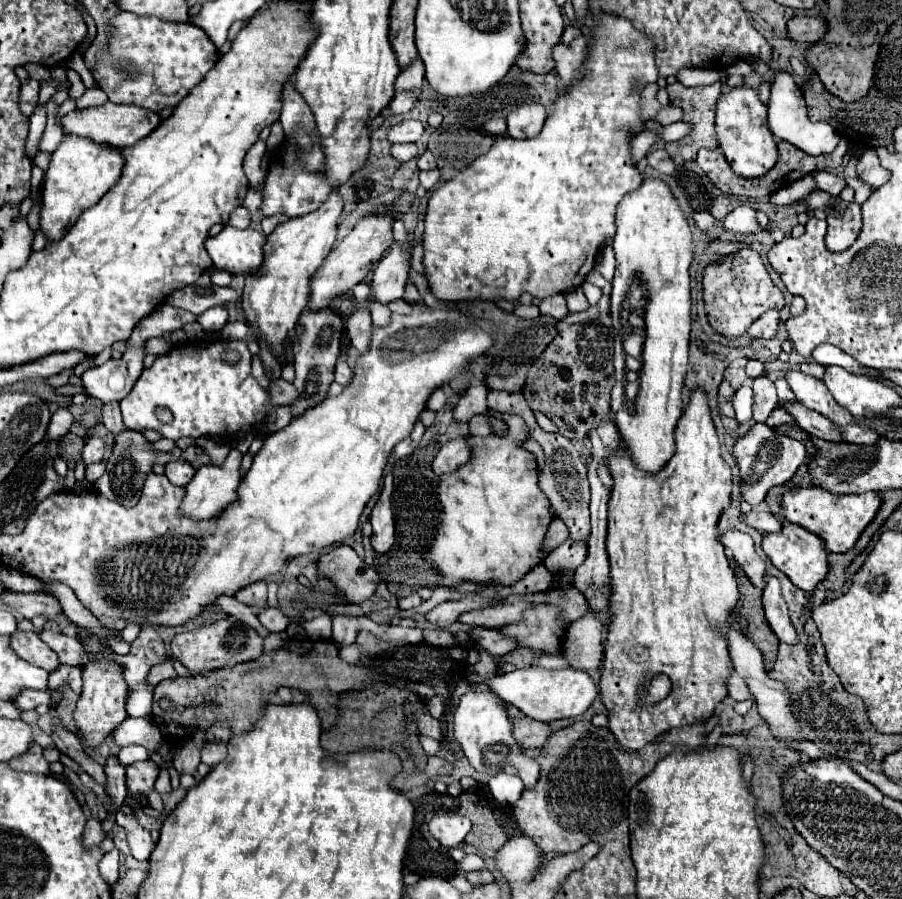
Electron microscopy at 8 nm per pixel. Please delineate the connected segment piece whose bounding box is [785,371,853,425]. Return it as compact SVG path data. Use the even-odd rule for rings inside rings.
M787 371L785 379L787 379L791 391L795 393L797 401L801 401L805 407L819 411L821 415L825 415L827 419L831 419L837 425L847 425L853 421L851 415L833 401L831 393L827 391L827 387L823 385L821 379L815 379L801 371Z

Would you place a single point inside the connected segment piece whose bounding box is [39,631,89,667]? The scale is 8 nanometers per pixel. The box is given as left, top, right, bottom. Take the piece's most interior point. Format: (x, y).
(70, 651)

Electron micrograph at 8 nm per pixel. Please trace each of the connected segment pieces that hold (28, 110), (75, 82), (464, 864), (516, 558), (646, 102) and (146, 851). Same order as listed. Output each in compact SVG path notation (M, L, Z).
M31 79L21 85L21 111L23 111L23 115L27 115L27 117L33 113L35 105L37 105L39 87L41 87L41 85L39 85L37 81L31 81Z
M67 69L67 79L71 83L71 87L69 87L69 99L75 101L75 99L79 99L85 93L85 85L83 85L81 77L73 69Z
M465 855L465 859L457 865L461 871L465 871L465 873L469 873L469 871L483 871L483 869L487 869L487 865L485 865L485 861L479 857L479 855Z
M503 415L503 421L509 425L505 437L489 435L489 437L471 437L473 443L473 457L467 465L463 465L455 475L441 477L439 483L439 499L443 505L441 525L427 551L427 559L435 563L435 567L443 573L445 587L451 587L461 581L475 581L475 583L503 583L513 585L519 581L529 569L543 561L541 543L547 533L547 527L553 519L551 505L543 491L537 487L537 467L531 459L533 455L525 451L519 443L527 439L527 425L521 417Z
M647 85L641 93L641 115L643 119L655 119L661 111L661 103L657 101L657 85Z
M121 811L117 813L115 821L117 821L123 829L127 829L127 841L129 841L129 847L131 847L131 855L133 855L137 861L147 863L149 857L151 857L151 853L153 853L153 847L155 847L149 831L143 829L143 827L137 823L135 817L127 817L127 815L121 813Z

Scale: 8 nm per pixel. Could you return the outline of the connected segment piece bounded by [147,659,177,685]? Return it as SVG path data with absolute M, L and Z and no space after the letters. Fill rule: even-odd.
M167 659L163 665L153 665L151 667L151 673L147 675L147 683L157 685L157 683L161 683L165 679L173 679L173 677L177 677L177 675L175 675L175 669L173 669L171 661Z

